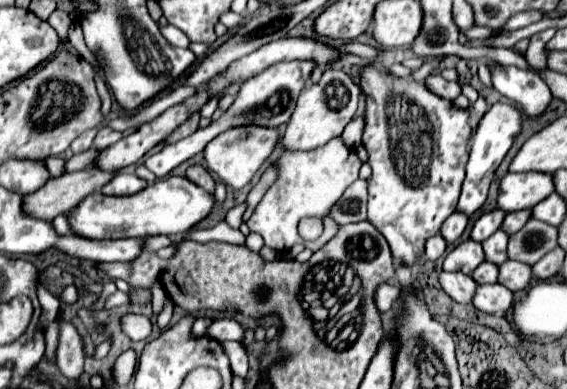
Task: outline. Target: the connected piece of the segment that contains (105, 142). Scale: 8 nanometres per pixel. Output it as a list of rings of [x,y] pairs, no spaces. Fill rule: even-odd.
[[[101,129],[101,131],[95,135],[95,139],[93,139],[93,147],[95,147],[95,149],[111,147],[111,145],[117,143],[121,137],[123,137],[123,133],[119,133],[119,131],[113,131],[113,129]]]

